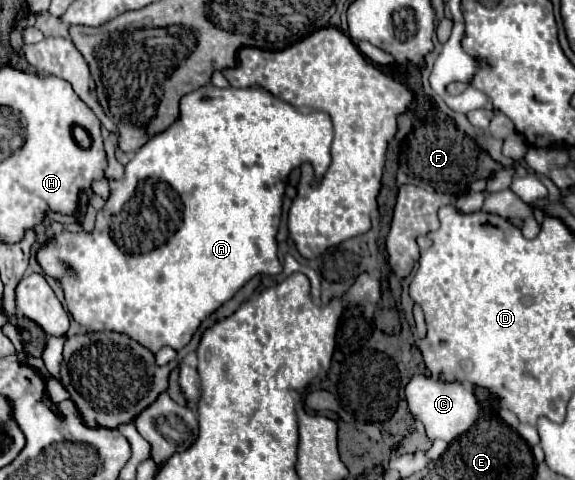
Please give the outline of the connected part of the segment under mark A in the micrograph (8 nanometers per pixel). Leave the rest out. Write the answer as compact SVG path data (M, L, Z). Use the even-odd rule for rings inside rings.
M213 85L199 87L197 91L191 91L185 97L181 97L179 117L173 121L173 125L169 125L159 135L151 137L141 149L137 149L133 153L133 159L125 165L123 179L111 181L111 195L105 201L103 209L97 213L97 221L95 221L93 231L91 233L87 233L87 231L79 231L79 233L61 231L59 235L55 235L49 241L45 241L43 245L39 245L37 255L35 255L37 263L41 265L41 269L47 277L53 277L61 283L67 309L77 323L87 325L93 331L123 331L123 333L131 335L133 339L139 339L139 343L143 343L145 347L151 347L151 351L159 351L163 345L169 345L179 351L181 347L185 347L191 341L191 337L197 331L197 327L201 325L201 321L205 317L209 317L213 311L217 311L225 301L229 301L251 277L255 277L259 273L265 273L265 275L281 273L283 267L281 267L277 256L278 244L275 241L275 235L277 235L279 221L281 221L281 199L283 199L287 175L295 167L299 167L301 163L309 161L315 167L313 184L319 185L319 181L323 179L323 175L327 173L327 169L331 165L331 141L333 141L333 123L331 123L331 117L323 111L303 113L297 107L293 107L291 103L277 99L275 95L271 95L263 87L247 87L247 89L235 89L235 87L219 89ZM147 179L163 181L169 187L147 187Z

